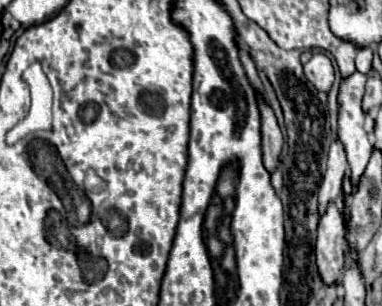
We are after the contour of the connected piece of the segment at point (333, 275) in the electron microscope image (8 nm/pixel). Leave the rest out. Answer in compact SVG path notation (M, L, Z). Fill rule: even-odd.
M334 204L328 206L326 214L320 218L318 224L318 240L316 240L316 264L322 282L328 286L338 282L340 270L344 266L344 248L346 248L346 236L344 236L344 218L336 210Z

